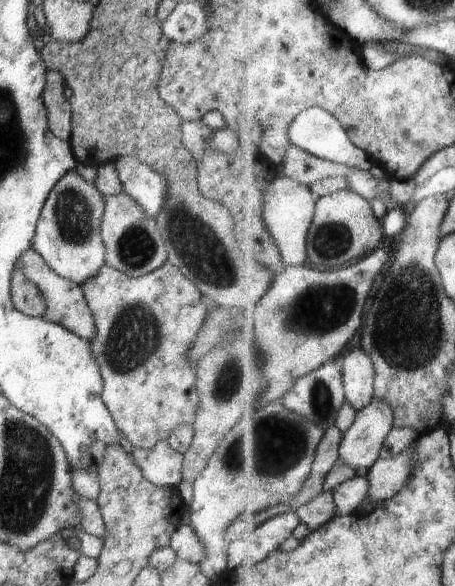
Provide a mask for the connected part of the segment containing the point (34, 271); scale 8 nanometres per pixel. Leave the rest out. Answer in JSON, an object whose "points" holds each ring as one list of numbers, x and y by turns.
{"points":[[30,247,21,254,17,260,16,268,22,272,24,278,33,286,37,292,37,296,44,301,44,318,46,322,61,326,63,329,73,332,78,338,90,342,95,337,94,321,86,304,85,296,82,288,75,285,72,281,66,280,64,277,58,276,45,262,44,259]]}

